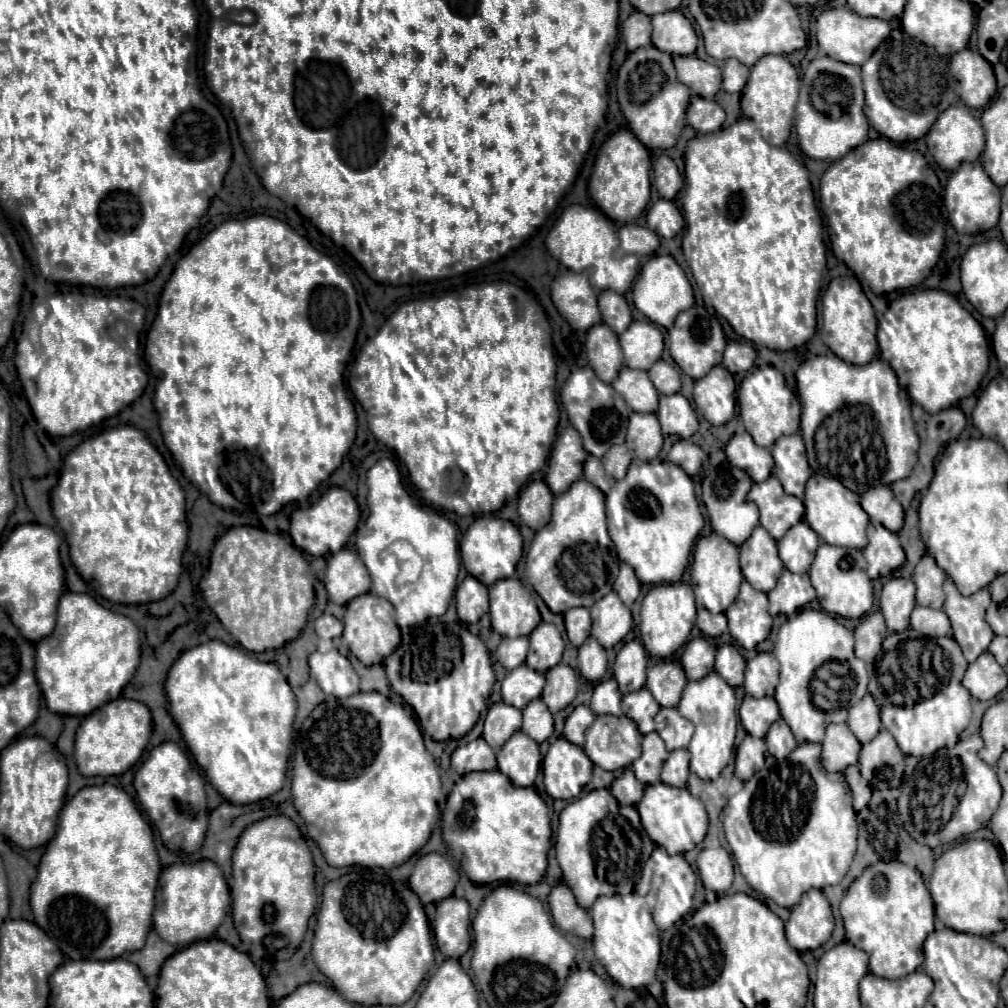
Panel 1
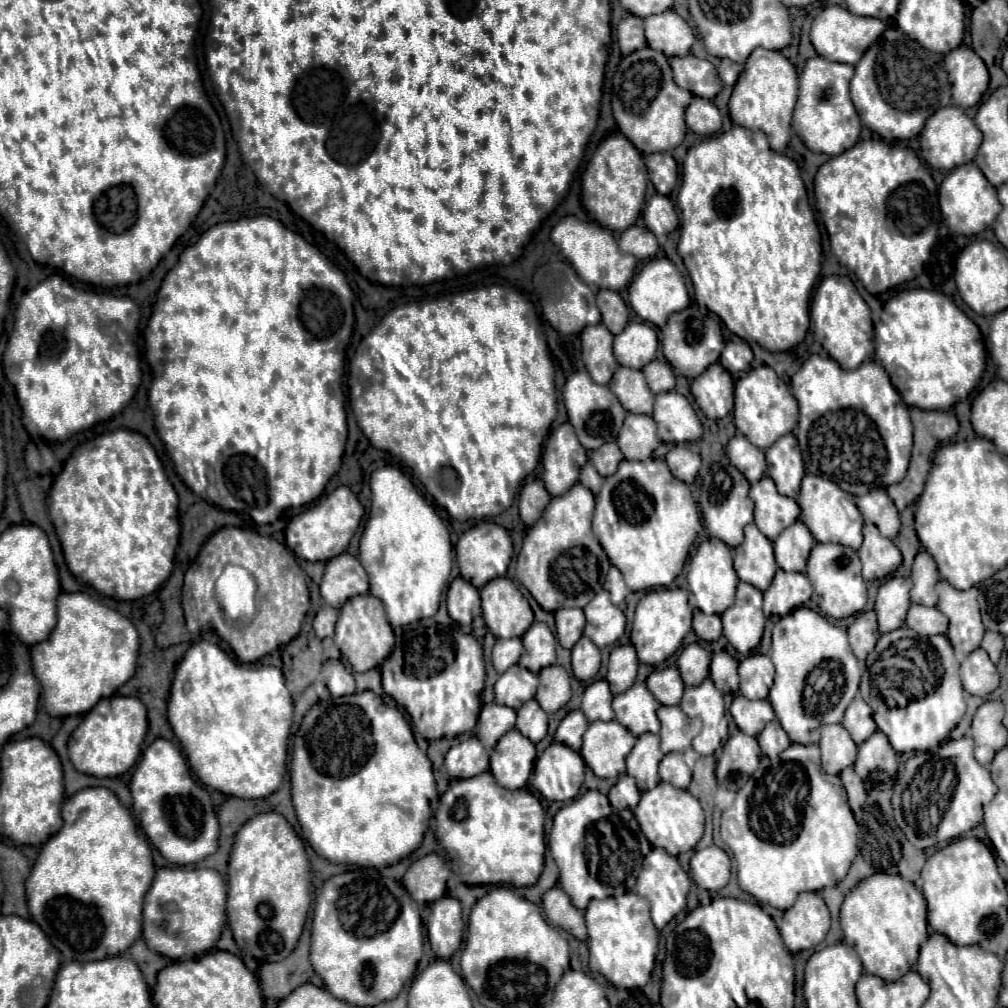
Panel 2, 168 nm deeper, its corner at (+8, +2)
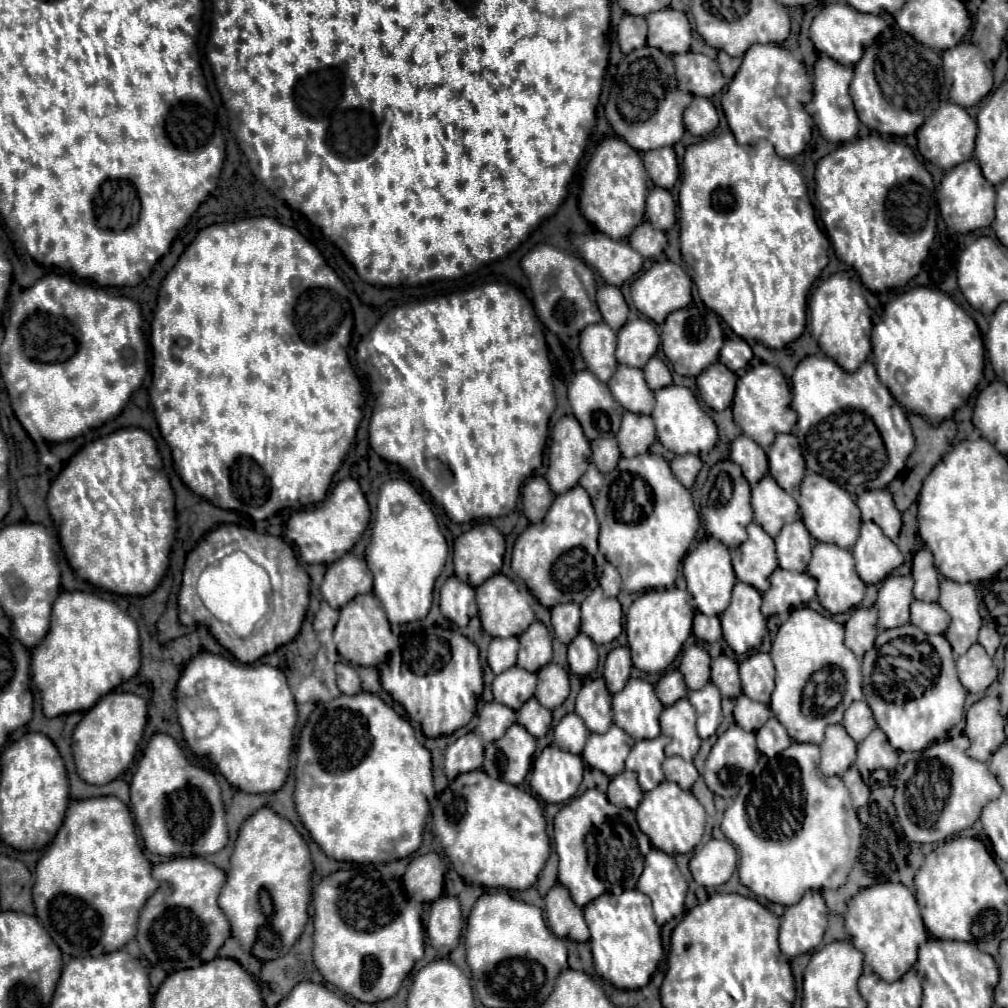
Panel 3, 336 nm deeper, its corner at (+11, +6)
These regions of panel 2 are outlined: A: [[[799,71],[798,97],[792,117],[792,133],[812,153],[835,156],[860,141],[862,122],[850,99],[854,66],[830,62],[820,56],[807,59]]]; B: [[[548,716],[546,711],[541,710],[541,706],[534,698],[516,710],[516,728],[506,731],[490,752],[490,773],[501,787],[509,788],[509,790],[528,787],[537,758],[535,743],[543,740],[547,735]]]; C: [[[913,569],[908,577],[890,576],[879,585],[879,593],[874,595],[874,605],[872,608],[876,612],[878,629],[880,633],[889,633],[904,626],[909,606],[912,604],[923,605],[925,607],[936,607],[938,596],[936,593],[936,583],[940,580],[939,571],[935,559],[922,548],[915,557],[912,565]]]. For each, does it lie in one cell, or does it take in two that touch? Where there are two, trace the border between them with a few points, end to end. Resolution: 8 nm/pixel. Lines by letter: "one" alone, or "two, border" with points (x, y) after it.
A: one
B: two, border (516, 727), (525, 737), (534, 744)
C: two, border (910, 576), (912, 586), (909, 592), (909, 599), (911, 604)

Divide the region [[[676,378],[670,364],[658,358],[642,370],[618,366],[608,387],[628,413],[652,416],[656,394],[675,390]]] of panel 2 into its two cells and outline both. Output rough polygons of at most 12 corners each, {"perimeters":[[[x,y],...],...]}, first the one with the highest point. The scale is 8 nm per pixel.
{"perimeters":[[[658,358],[642,369],[654,394],[676,388],[674,370]],[[618,366],[608,387],[628,413],[652,416],[642,370]]]}

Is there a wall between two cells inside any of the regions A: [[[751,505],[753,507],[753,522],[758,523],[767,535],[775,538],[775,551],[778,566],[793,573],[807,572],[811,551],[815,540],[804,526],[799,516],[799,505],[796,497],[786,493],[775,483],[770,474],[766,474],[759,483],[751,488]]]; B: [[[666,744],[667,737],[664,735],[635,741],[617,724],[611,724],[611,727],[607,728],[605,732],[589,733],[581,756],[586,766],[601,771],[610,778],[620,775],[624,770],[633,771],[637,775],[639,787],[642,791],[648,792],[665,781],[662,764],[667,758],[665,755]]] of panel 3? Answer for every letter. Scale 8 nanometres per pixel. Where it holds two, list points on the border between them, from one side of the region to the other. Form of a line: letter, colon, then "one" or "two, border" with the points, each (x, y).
A: two, border (799, 517), (787, 523), (777, 533), (775, 538)
B: two, border (635, 741), (625, 758), (625, 769)

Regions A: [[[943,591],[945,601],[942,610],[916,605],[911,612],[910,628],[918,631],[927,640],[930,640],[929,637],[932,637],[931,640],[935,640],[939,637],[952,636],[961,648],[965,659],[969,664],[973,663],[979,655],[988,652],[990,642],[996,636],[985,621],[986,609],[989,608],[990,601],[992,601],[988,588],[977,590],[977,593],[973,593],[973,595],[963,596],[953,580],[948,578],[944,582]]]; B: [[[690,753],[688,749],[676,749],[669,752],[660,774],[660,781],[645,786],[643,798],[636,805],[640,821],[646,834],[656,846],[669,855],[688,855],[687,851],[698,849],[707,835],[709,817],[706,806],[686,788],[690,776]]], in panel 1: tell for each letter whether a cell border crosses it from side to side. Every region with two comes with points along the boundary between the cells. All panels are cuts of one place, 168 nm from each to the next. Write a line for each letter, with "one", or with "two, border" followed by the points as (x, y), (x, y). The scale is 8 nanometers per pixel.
A: two, border (942, 609), (948, 618), (952, 635)
B: two, border (660, 781), (673, 786), (685, 787)

